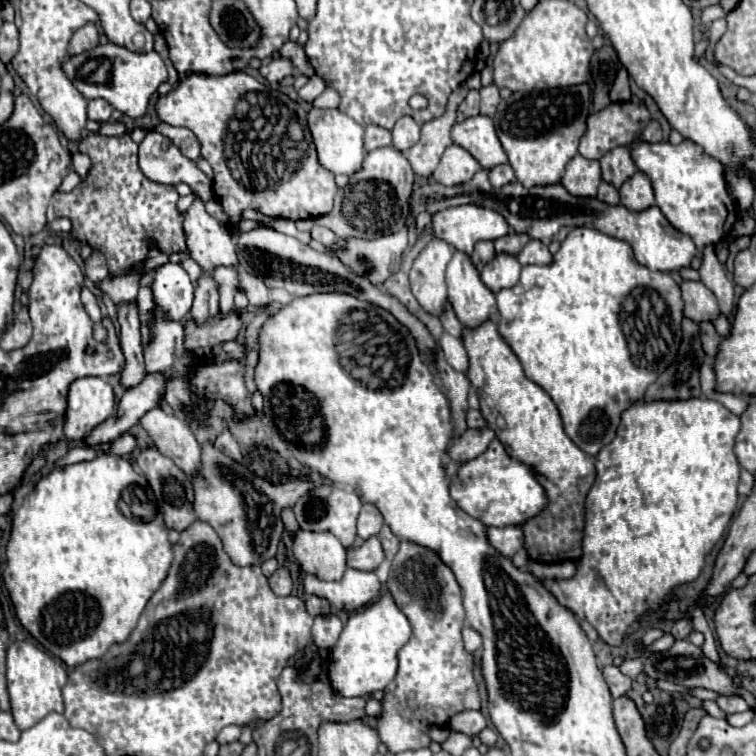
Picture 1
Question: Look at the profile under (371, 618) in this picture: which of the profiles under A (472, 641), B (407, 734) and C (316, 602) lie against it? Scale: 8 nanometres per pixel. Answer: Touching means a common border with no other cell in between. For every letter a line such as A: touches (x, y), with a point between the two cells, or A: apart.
A: apart
B: touches (407, 640)
C: apart

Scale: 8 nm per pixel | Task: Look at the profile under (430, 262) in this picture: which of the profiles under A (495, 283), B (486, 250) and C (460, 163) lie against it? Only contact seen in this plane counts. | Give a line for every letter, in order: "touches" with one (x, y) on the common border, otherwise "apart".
A: apart
B: apart
C: apart

